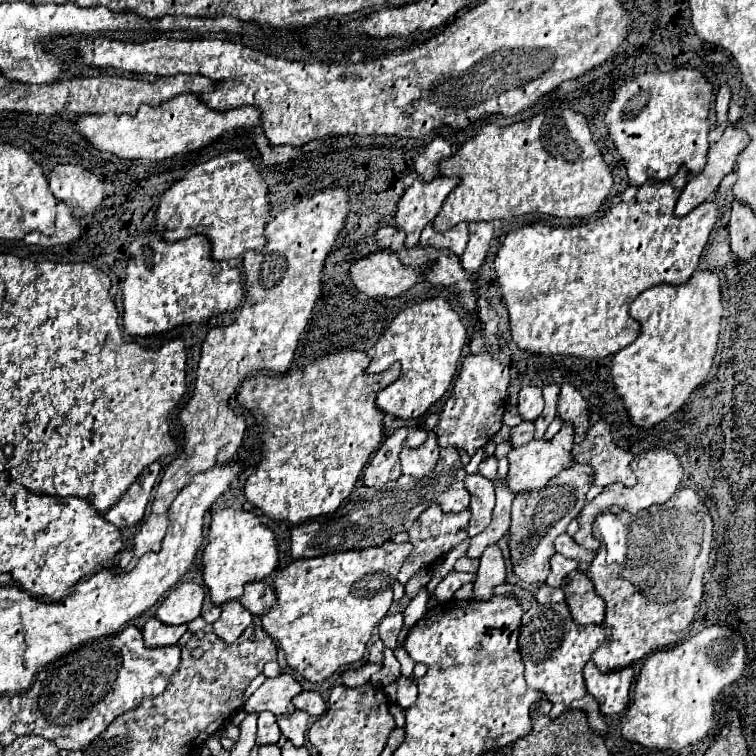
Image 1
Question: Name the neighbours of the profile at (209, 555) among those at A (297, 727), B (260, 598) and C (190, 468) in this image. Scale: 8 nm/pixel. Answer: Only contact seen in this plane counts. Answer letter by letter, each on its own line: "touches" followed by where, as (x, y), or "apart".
A: apart
B: touches (250, 582)
C: apart

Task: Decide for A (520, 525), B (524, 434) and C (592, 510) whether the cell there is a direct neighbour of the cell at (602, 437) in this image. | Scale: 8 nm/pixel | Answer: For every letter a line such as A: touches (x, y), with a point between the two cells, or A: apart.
A: touches (588, 465)
B: apart
C: touches (622, 483)

